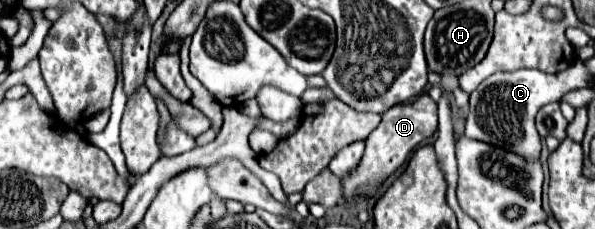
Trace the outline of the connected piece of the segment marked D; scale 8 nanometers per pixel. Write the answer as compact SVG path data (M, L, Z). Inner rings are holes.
M421 93L413 101L391 107L387 113L381 115L379 127L365 141L367 147L365 147L365 155L363 155L359 167L347 179L343 179L343 189L345 189L343 197L349 197L351 193L355 193L359 189L359 185L365 185L365 183L381 185L397 167L403 165L407 155L423 139L427 139L435 133L435 129L437 129L437 103L427 93Z

